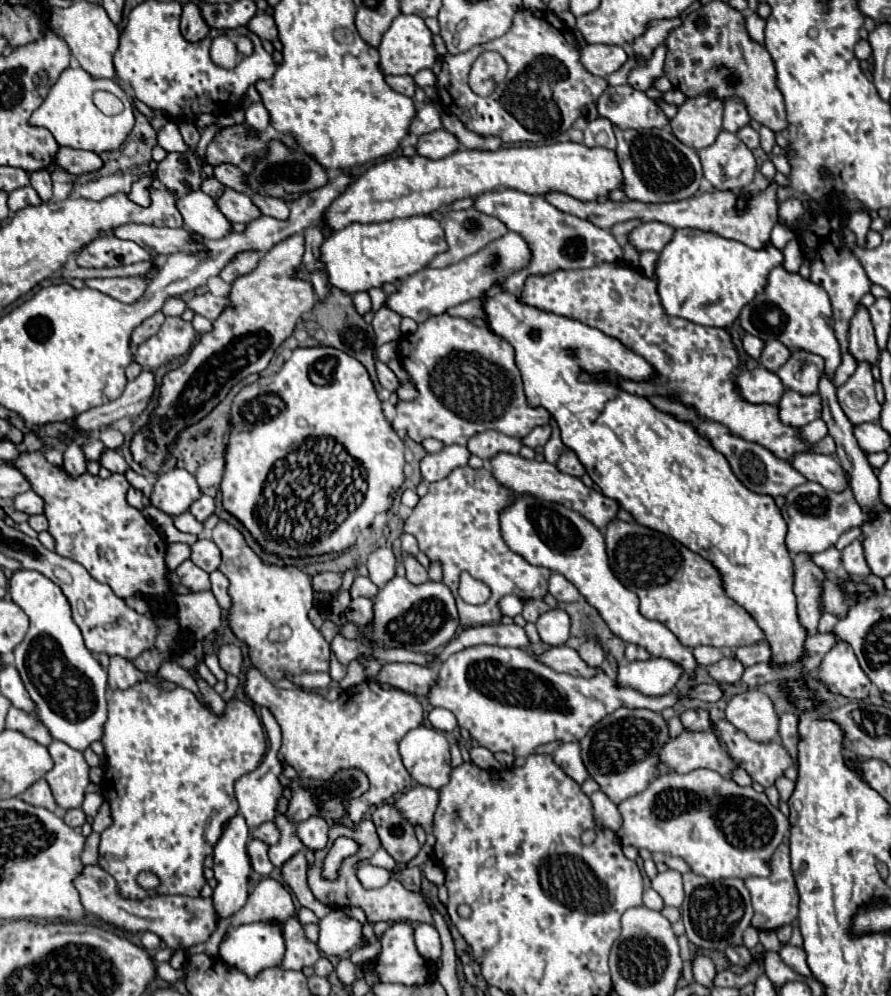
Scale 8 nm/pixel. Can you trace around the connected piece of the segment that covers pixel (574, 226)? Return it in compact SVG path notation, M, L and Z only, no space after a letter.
M500 189L500 191L478 195L474 199L474 209L478 209L480 213L498 217L502 223L506 223L510 231L518 231L530 243L530 249L534 253L530 265L518 271L516 275L510 275L508 279L504 279L500 285L508 293L516 295L516 291L520 291L520 287L524 285L524 279L530 273L546 275L548 271L556 271L560 267L592 267L604 261L622 261L622 247L610 231L604 231L580 217L558 211L540 195L524 195L522 191Z

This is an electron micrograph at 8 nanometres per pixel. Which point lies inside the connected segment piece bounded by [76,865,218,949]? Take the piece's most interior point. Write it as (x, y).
(180, 921)

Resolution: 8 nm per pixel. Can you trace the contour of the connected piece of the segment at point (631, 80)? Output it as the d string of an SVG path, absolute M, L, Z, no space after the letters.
M658 45L648 59L638 61L638 65L628 75L628 85L632 85L638 91L648 91L658 77L664 77L666 53L668 53L668 47Z

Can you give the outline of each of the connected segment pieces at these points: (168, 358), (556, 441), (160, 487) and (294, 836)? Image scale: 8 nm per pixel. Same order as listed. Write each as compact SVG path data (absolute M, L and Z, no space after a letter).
M166 317L158 335L138 345L136 363L150 369L172 363L192 349L196 335L198 333L190 321L184 321L182 317Z
M553 417L550 418L549 424L551 427L554 427L554 429L552 429L552 435L550 435L548 443L544 445L544 457L546 457L548 463L556 463L558 457L562 455L562 451L566 449L566 445L564 445L562 439L560 439L560 429L558 429Z
M170 469L158 477L150 503L176 517L188 511L188 507L196 499L200 499L200 495L200 487L192 473L188 473L186 469Z
M276 815L274 823L280 829L280 841L268 849L268 857L270 857L274 867L280 867L284 861L288 861L304 845L298 837L298 831L296 831L298 825L294 821L290 821L286 815Z

